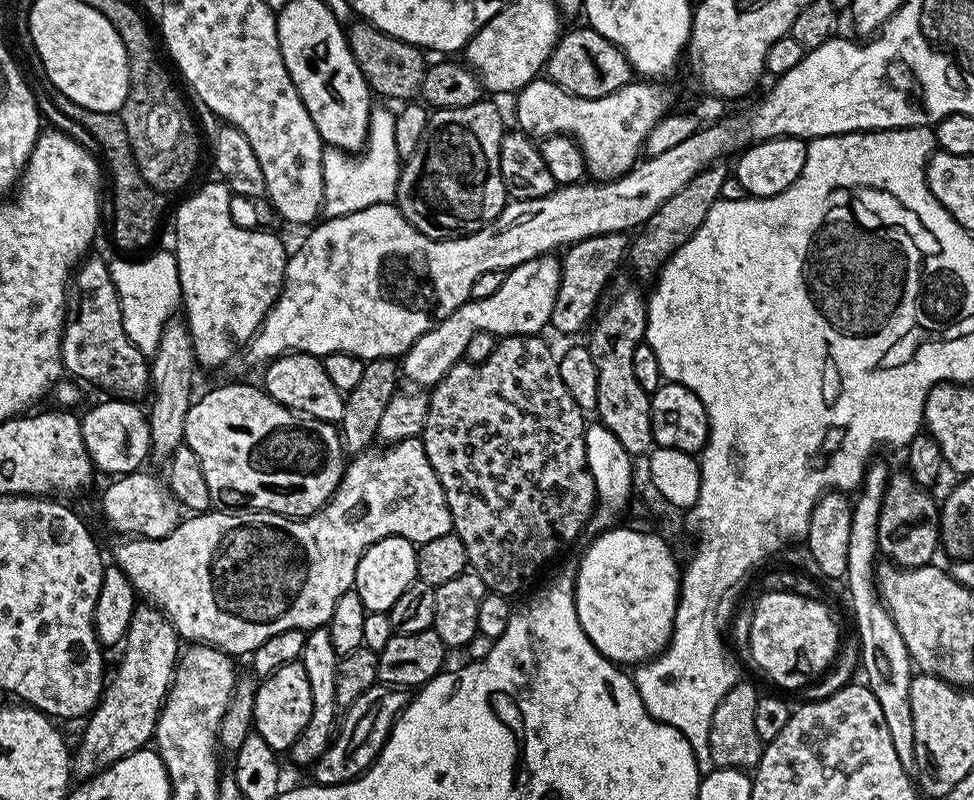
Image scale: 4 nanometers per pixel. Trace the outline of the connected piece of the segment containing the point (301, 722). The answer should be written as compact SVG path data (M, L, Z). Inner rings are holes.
M299 662L287 664L274 674L263 677L256 685L254 698L254 725L255 735L261 736L277 754L287 753L294 742L306 730L306 722L310 722L312 713L312 695L310 694L310 678Z

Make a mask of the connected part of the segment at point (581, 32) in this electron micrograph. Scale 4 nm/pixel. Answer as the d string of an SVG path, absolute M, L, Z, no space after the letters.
M591 26L583 27L576 28L573 32L565 31L561 35L556 49L548 56L547 79L578 98L606 98L606 94L614 94L614 90L633 83L634 69L624 51L598 34L598 30Z

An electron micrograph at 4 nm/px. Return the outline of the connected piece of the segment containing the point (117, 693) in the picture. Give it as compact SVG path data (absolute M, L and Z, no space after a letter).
M140 602L137 603L134 614L130 618L128 633L124 635L122 641L123 648L120 669L113 676L111 673L104 695L87 717L88 725L80 736L80 745L71 753L70 772L75 779L77 776L77 781L91 780L93 776L105 772L114 762L145 747L156 735L156 723L160 717L160 709L164 707L164 699L168 696L168 689L172 687L172 675L176 672L176 661L180 658L182 641L176 634L176 627L168 621L168 617L159 608Z

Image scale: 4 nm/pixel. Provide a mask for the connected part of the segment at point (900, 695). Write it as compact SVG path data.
M879 458L873 459L864 470L864 482L860 485L852 500L852 517L850 518L850 551L846 557L846 585L848 584L848 600L852 603L852 616L856 619L856 636L860 639L860 660L864 663L864 672L868 689L878 698L878 706L882 706L882 714L886 717L886 730L890 730L890 739L894 741L894 751L902 758L902 766L909 770L916 767L914 754L914 714L910 714L910 682L914 675L914 665L906 650L906 642L902 634L898 634L898 626L894 618L885 608L876 587L876 565L880 556L878 546L878 514L882 510L882 498L888 489L890 468Z

